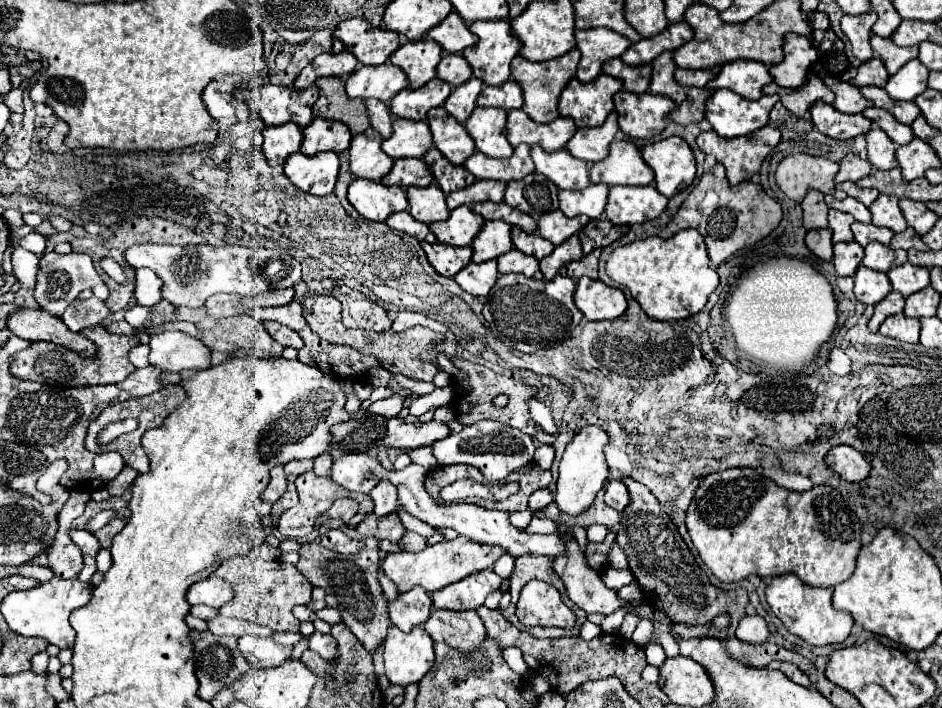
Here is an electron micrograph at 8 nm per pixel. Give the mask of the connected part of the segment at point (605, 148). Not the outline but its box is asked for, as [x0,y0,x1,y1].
[566,111,618,163]

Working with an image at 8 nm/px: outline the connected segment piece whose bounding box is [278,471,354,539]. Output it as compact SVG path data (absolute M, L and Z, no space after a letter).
M312 471L296 479L296 489L300 503L284 511L278 519L278 531L288 539L306 537L314 527L314 519L322 515L336 499L354 497L352 491L336 485L330 477L320 477Z

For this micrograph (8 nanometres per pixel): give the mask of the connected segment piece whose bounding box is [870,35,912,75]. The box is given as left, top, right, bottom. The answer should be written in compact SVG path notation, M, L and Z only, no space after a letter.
M872 35L870 43L872 43L872 49L876 51L876 55L886 65L886 69L888 69L890 75L894 75L902 65L906 65L906 61L912 59L910 51L906 47L898 47L892 39L884 39L884 37Z

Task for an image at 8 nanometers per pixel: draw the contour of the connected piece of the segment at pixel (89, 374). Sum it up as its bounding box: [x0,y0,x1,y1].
[10,325,140,387]

